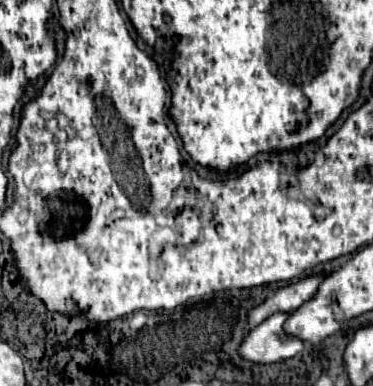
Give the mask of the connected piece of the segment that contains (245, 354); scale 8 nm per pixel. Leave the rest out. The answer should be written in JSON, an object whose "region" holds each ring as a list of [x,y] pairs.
{"region":[[[275,313],[257,325],[237,347],[239,357],[251,363],[275,363],[297,355],[305,345],[283,333],[285,317],[285,313]]]}

